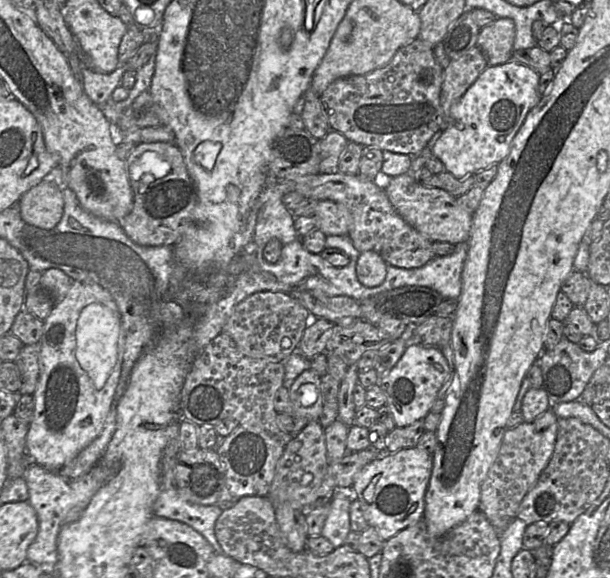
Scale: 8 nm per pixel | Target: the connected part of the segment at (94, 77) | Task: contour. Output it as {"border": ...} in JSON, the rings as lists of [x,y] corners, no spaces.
{"border":[[[128,62],[108,74],[96,73],[88,67],[82,68],[82,88],[96,105],[104,105],[111,99],[115,88],[120,85],[123,74],[128,71]]]}

